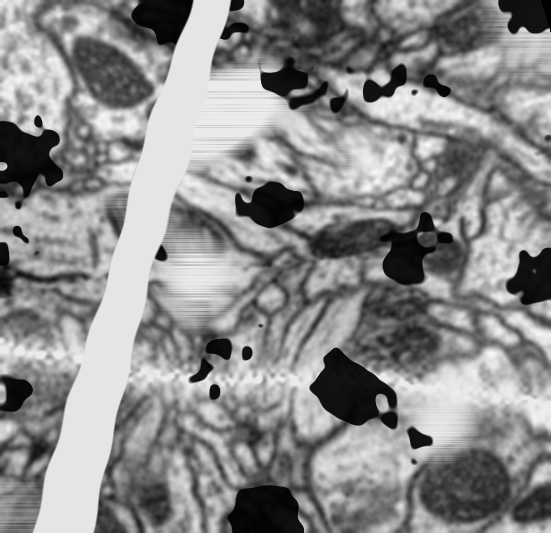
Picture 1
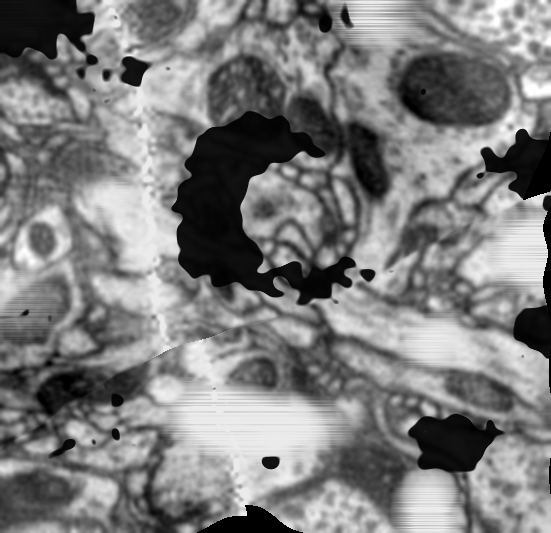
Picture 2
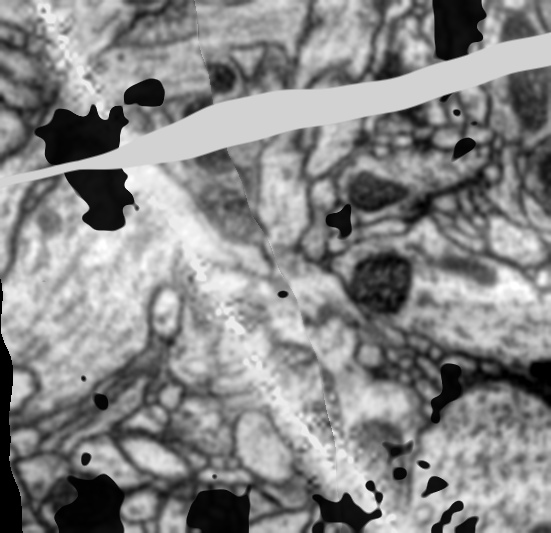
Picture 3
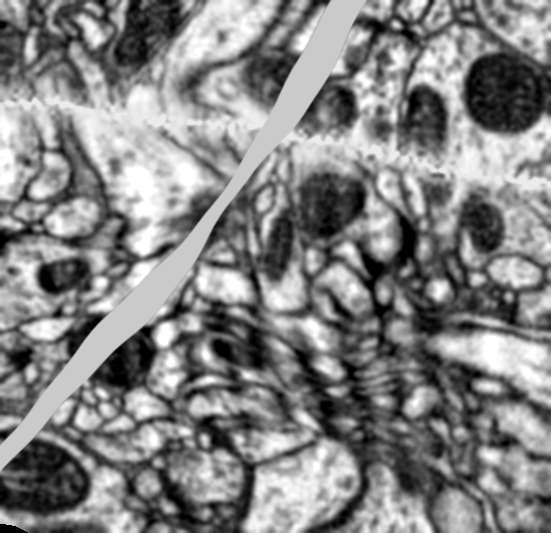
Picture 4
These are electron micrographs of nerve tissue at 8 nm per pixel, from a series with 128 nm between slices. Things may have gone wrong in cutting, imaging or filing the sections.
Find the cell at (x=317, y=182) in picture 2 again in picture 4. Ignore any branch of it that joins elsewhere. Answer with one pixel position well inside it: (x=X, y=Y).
(x=389, y=184)

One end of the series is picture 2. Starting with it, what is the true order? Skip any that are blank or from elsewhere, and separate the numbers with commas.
2, 4, 3, 1

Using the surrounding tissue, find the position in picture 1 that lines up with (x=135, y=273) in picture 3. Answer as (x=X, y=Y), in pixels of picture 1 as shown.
(x=505, y=239)

